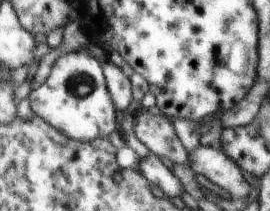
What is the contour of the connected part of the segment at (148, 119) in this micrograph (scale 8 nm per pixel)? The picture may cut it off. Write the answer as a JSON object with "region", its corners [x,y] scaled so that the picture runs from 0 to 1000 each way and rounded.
{"region":[[[526,517],[500,550],[500,645],[552,716],[593,749],[633,754],[641,773],[700,787],[700,725],[663,673],[633,564],[585,517]]]}

